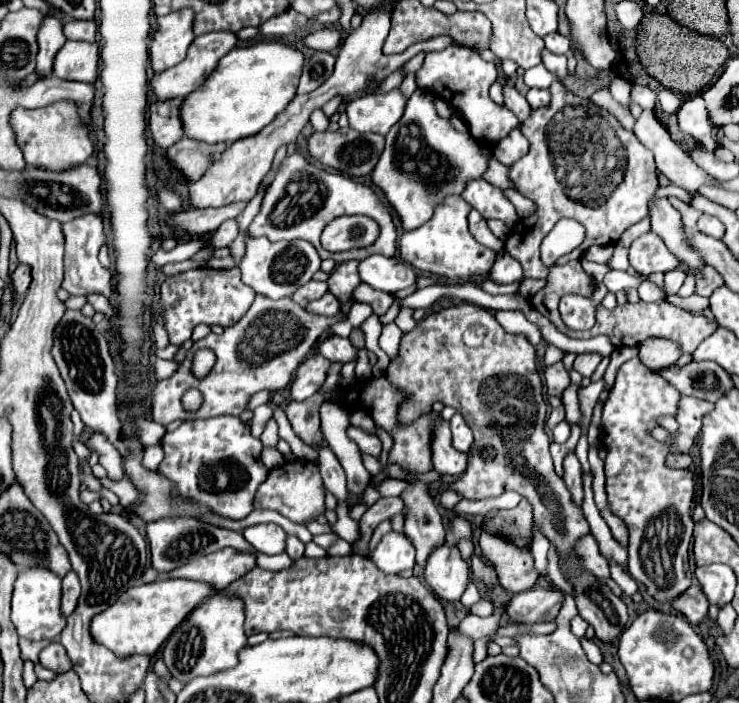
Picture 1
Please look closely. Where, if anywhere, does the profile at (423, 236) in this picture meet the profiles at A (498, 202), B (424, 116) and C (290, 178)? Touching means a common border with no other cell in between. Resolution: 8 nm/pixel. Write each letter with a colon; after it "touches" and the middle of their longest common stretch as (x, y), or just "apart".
A: touches (467, 201)
B: touches (433, 211)
C: touches (397, 246)

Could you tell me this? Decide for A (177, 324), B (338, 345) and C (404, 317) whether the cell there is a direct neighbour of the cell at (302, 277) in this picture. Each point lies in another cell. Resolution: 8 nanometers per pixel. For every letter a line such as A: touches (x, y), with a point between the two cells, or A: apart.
A: touches (244, 283)
B: apart
C: apart

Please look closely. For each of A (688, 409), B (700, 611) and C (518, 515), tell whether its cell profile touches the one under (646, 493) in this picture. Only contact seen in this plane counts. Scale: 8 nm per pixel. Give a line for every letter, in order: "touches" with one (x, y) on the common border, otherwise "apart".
A: touches (678, 405)
B: touches (680, 593)
C: apart

